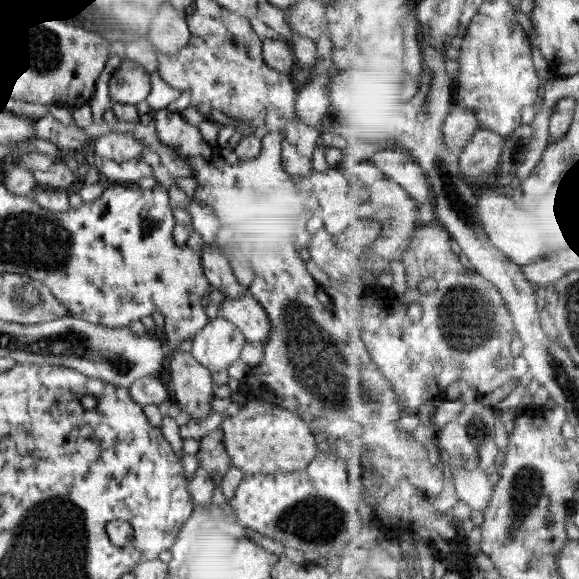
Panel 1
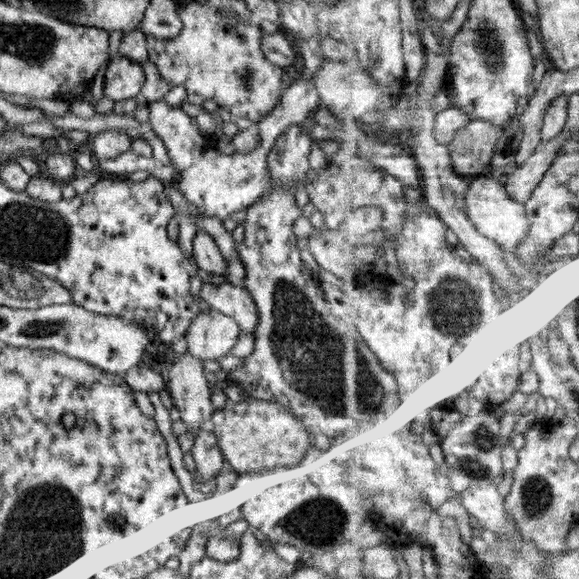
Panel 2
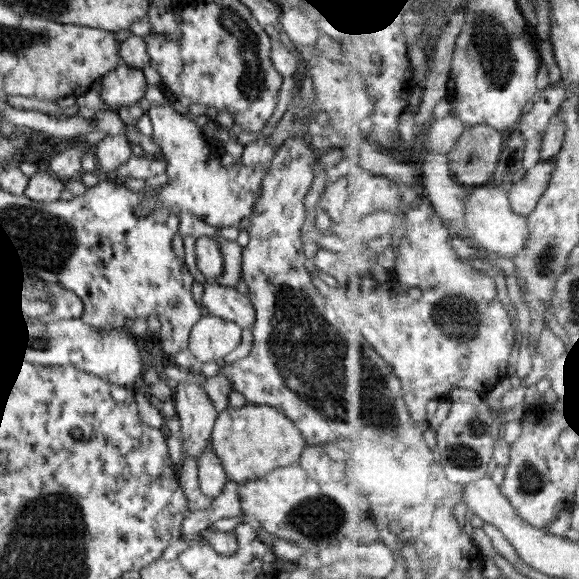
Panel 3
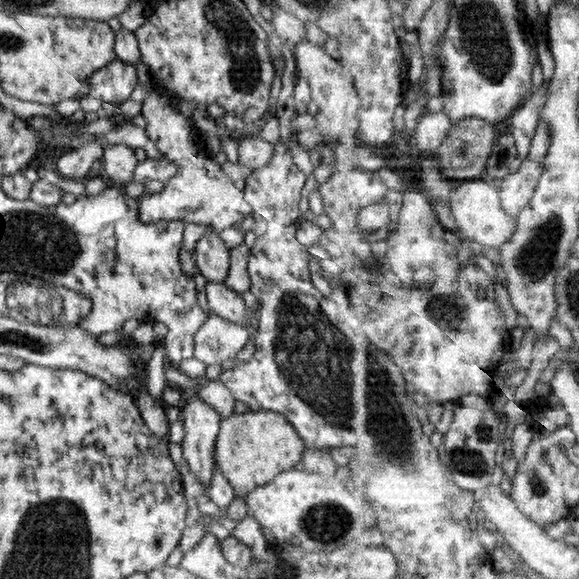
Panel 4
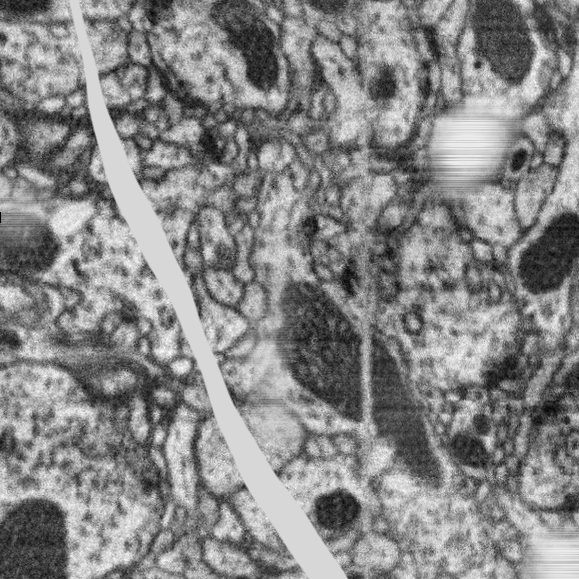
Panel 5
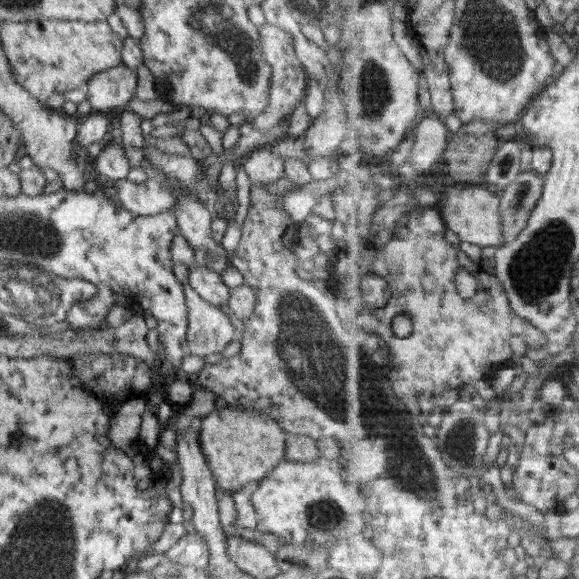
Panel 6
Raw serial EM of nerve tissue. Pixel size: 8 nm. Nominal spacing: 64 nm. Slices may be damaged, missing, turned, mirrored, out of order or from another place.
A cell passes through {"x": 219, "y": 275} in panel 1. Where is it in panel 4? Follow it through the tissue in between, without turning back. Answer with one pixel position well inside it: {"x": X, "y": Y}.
{"x": 211, "y": 255}

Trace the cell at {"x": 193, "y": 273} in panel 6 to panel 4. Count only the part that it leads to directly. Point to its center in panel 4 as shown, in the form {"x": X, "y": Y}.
{"x": 222, "y": 302}

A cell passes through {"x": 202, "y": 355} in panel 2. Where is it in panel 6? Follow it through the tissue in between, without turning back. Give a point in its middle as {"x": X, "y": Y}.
{"x": 209, "y": 332}

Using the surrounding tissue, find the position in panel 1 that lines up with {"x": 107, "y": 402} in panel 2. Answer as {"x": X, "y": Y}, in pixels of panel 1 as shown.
{"x": 115, "y": 415}

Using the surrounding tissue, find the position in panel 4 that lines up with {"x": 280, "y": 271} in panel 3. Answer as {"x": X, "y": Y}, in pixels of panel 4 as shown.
{"x": 286, "y": 277}

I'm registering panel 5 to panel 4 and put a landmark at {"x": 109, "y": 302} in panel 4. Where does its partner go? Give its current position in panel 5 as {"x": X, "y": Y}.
{"x": 92, "y": 301}

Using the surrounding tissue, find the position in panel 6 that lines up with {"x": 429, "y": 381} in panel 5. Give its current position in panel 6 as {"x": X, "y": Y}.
{"x": 419, "y": 385}

